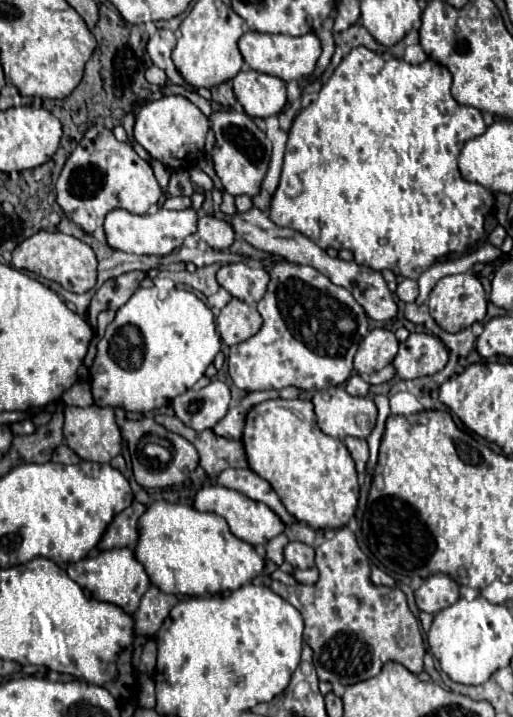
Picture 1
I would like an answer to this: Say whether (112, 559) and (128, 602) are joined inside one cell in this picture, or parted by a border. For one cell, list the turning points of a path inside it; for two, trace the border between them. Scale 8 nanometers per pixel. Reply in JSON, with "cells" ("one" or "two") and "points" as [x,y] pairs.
{"cells":"one","points":[[120,581]]}

